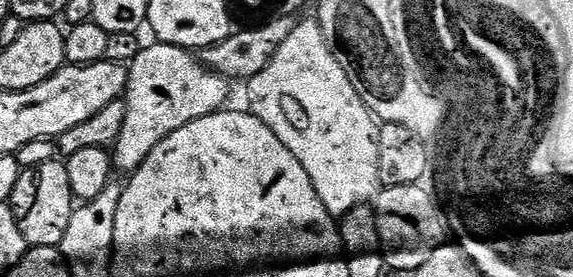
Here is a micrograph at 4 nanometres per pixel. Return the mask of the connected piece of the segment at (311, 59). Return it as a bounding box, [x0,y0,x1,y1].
[248,18,380,215]

